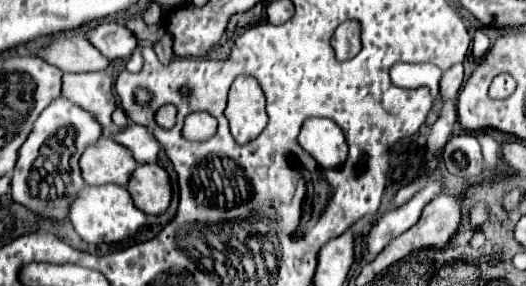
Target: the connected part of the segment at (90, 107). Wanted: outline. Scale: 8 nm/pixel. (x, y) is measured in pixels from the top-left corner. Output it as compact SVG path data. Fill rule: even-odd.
M106 71L92 73L64 73L62 75L62 95L74 101L78 107L94 115L102 125L104 135L112 131L112 113L116 109L114 97L114 77Z

